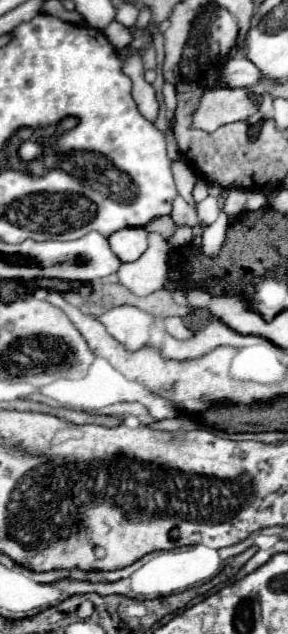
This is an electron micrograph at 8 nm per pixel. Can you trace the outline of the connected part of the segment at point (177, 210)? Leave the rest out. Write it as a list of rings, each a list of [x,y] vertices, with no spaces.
[[[178,196],[174,200],[174,210],[172,210],[172,220],[176,222],[176,226],[190,226],[190,228],[196,228],[196,226],[202,226],[202,220],[198,218],[198,212],[194,206],[188,206],[184,202],[182,196]]]

